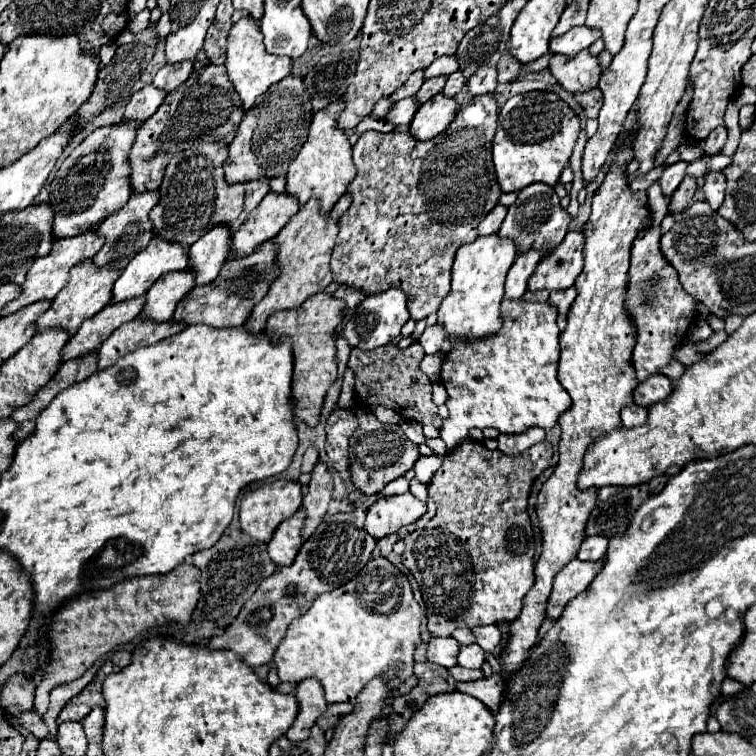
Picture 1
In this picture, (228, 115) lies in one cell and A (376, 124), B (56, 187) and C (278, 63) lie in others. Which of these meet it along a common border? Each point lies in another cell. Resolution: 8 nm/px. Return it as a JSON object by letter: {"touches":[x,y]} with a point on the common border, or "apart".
{"A":"apart","B":{"touches":[127,156]},"C":{"touches":[233,88]}}

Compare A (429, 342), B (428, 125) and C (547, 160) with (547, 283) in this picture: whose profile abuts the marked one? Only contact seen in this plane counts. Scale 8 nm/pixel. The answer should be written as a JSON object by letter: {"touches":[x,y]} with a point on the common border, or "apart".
{"A":"apart","B":"apart","C":"apart"}

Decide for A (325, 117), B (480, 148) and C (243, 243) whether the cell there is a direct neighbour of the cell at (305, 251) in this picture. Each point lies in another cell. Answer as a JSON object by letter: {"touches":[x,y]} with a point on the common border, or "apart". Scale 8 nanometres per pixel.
{"A":{"touches":[318,205]},"B":{"touches":[332,251]},"C":{"touches":[286,223]}}

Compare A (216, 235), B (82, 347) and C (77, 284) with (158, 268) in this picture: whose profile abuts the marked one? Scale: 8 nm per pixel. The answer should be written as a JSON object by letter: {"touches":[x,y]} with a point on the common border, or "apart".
{"A":{"touches":[186,259]},"B":{"touches":[127,299]},"C":{"touches":[112,287]}}

